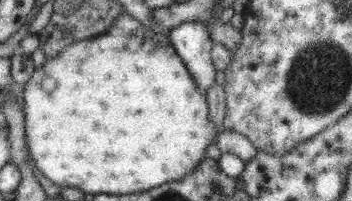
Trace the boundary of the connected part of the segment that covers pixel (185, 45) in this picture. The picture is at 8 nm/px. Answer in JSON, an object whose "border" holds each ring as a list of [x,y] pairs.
{"border":[[[200,21],[183,22],[169,30],[167,37],[192,76],[197,90],[203,93],[214,84],[216,71],[210,59],[213,41],[206,26]]]}

